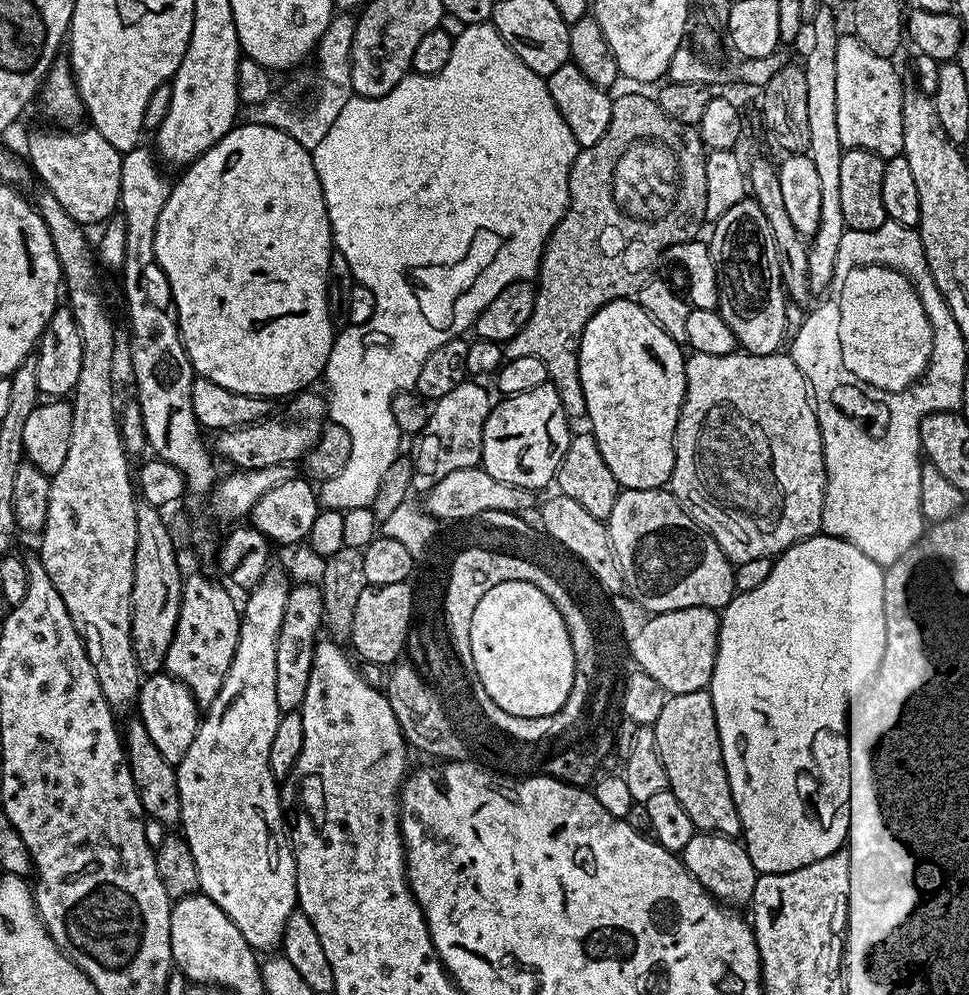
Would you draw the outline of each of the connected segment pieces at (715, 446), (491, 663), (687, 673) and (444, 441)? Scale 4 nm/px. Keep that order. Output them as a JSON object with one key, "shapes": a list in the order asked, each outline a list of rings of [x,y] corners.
{"shapes":[[[[737,350],[730,354],[692,352],[685,359],[684,365],[686,366],[686,394],[676,427],[676,457],[670,481],[672,495],[716,539],[718,546],[722,546],[722,550],[728,555],[728,559],[732,561],[733,565],[750,562],[750,558],[766,558],[767,556],[775,558],[792,544],[797,544],[799,540],[806,540],[809,536],[817,535],[821,531],[820,519],[824,505],[824,483],[826,482],[824,447],[808,380],[802,374],[802,370],[798,370],[791,355],[785,354],[783,351],[765,356],[749,356],[743,350]]],[[[528,580],[498,582],[498,586],[486,590],[486,594],[482,594],[482,600],[478,602],[478,606],[474,606],[474,614],[470,622],[470,650],[473,651],[472,661],[478,670],[478,678],[482,682],[482,686],[486,686],[486,696],[490,697],[502,710],[506,710],[506,714],[514,714],[522,718],[552,716],[563,706],[567,695],[570,694],[575,678],[574,650],[571,649],[570,634],[567,633],[566,624],[562,620],[562,614],[556,609],[556,604],[542,590],[538,590],[538,586],[534,586]]],[[[683,608],[657,612],[630,636],[630,656],[636,659],[635,667],[650,674],[664,691],[677,696],[694,690],[705,690],[711,685],[716,665],[716,651],[720,641],[720,612],[714,608]]],[[[465,382],[454,386],[450,394],[446,394],[431,405],[428,420],[414,440],[414,465],[417,477],[425,476],[428,482],[435,482],[446,478],[446,474],[454,474],[454,470],[475,468],[481,463],[482,434],[486,418],[492,414],[494,400],[488,397],[487,390],[480,384],[483,383]]]]}

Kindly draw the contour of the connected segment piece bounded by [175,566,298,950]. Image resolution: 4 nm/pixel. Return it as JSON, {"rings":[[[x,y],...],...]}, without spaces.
{"rings":[[[269,566],[262,578],[247,593],[248,601],[242,604],[243,615],[240,617],[240,637],[234,658],[230,662],[230,670],[226,674],[226,682],[222,682],[222,690],[218,690],[218,698],[207,705],[203,713],[200,727],[196,729],[194,742],[190,742],[190,750],[182,758],[180,764],[175,765],[176,777],[178,778],[178,794],[180,795],[180,823],[182,835],[187,840],[190,850],[194,854],[194,866],[198,866],[198,882],[200,883],[200,892],[208,896],[220,907],[242,930],[242,938],[253,950],[260,948],[272,948],[281,943],[284,939],[284,927],[286,918],[297,911],[296,902],[296,857],[292,851],[289,833],[286,831],[286,812],[280,802],[280,788],[278,781],[270,770],[270,742],[274,742],[274,730],[278,730],[278,722],[281,718],[280,707],[276,701],[276,691],[274,690],[274,674],[276,673],[276,650],[278,644],[278,634],[282,630],[282,618],[286,614],[286,602],[290,591],[290,577],[283,567],[275,568]]]}

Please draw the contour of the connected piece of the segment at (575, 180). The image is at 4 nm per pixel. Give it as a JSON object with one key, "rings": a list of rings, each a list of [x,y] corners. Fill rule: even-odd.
{"rings":[[[628,92],[625,96],[616,96],[612,101],[612,113],[610,114],[610,126],[606,126],[606,134],[602,134],[601,140],[594,142],[594,146],[580,148],[576,153],[572,169],[568,175],[568,209],[565,210],[563,218],[556,223],[556,229],[548,236],[548,243],[544,246],[544,255],[535,281],[536,297],[534,298],[534,310],[530,318],[526,318],[526,326],[514,334],[503,345],[505,360],[514,358],[542,358],[546,365],[548,378],[551,387],[556,393],[557,400],[562,402],[562,410],[567,414],[569,421],[583,421],[588,415],[586,410],[586,398],[582,394],[582,378],[580,377],[580,339],[586,330],[586,322],[594,318],[594,314],[602,306],[606,306],[615,300],[626,300],[637,295],[637,292],[644,283],[642,278],[653,279],[653,272],[656,263],[659,262],[662,253],[671,244],[681,244],[687,240],[697,239],[701,235],[700,227],[706,224],[704,215],[706,214],[706,162],[704,161],[706,149],[700,141],[699,131],[691,124],[683,124],[674,118],[670,118],[660,109],[651,95],[639,96],[636,92]]]}

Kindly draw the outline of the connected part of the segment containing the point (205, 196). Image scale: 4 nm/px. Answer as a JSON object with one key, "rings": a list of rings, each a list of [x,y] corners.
{"rings":[[[240,122],[232,127],[213,148],[206,150],[200,155],[200,157],[187,165],[187,167],[183,169],[182,175],[184,175],[184,177],[182,177],[177,184],[175,181],[175,183],[171,185],[168,194],[168,201],[165,206],[163,206],[162,213],[159,215],[158,227],[155,230],[154,250],[155,258],[157,262],[159,262],[160,269],[162,269],[166,274],[168,285],[171,288],[172,302],[180,330],[180,338],[184,344],[184,348],[187,350],[193,369],[195,369],[199,375],[204,376],[208,380],[213,380],[222,386],[226,386],[226,390],[234,390],[238,394],[246,394],[247,396],[262,396],[265,398],[273,398],[272,396],[284,396],[283,398],[291,398],[295,396],[296,393],[305,391],[306,386],[315,385],[312,383],[314,383],[316,379],[319,381],[324,375],[324,367],[330,358],[330,350],[332,349],[332,341],[334,339],[334,327],[332,328],[334,317],[328,310],[328,295],[326,294],[326,286],[328,285],[329,276],[329,262],[334,251],[334,245],[332,242],[332,227],[329,222],[329,212],[326,210],[325,196],[322,194],[322,190],[320,189],[318,174],[314,170],[311,151],[308,151],[299,145],[289,133],[283,132],[280,129],[274,129],[268,125],[254,125]]]}

